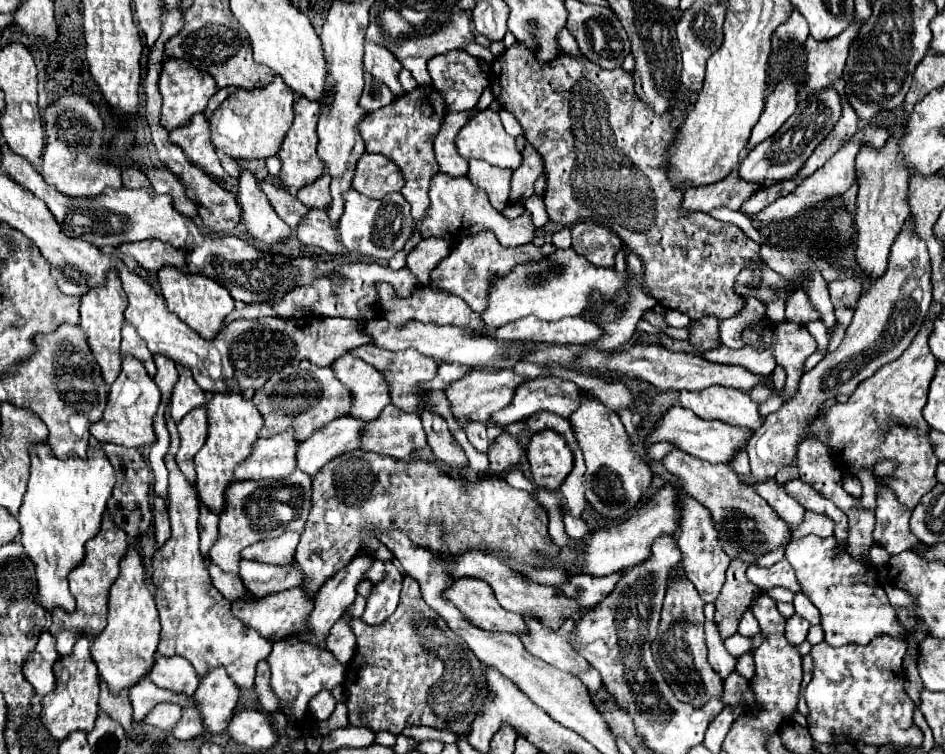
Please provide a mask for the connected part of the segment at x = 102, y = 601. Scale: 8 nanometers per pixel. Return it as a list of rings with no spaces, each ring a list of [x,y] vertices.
[[[104,514],[102,530],[86,542],[86,556],[84,562],[70,572],[70,592],[76,598],[76,610],[72,614],[66,614],[64,610],[54,610],[50,614],[50,624],[48,632],[56,638],[56,650],[62,656],[68,656],[72,652],[72,646],[76,644],[78,636],[88,636],[96,638],[100,630],[106,626],[106,616],[108,616],[108,588],[112,588],[112,582],[120,574],[120,560],[124,558],[128,550],[128,536],[122,528],[118,528],[108,514]]]

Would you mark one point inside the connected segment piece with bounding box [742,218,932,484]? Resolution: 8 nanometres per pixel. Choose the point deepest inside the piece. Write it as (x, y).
(889, 315)

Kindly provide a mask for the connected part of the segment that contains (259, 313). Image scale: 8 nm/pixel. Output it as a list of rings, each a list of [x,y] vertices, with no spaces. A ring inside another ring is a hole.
[[[248,304],[242,310],[234,310],[226,322],[232,322],[236,318],[262,318],[262,316],[276,316],[276,312],[272,310],[270,304]]]

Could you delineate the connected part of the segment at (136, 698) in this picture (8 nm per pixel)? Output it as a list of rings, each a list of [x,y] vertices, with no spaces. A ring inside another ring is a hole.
[[[148,676],[130,688],[130,702],[134,708],[134,722],[140,722],[152,710],[152,706],[160,702],[174,702],[180,706],[196,708],[196,704],[192,702],[192,696],[172,694],[170,690],[160,690],[160,686],[156,686],[154,682],[148,682]]]

